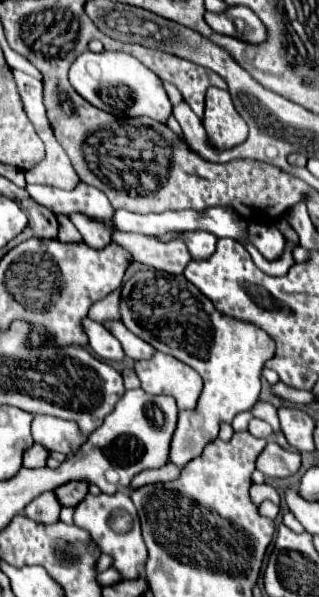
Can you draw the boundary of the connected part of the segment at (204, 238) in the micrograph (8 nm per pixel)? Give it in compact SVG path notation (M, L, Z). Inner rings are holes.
M193 231L193 233L183 233L183 239L187 241L187 247L189 247L189 253L193 257L209 257L213 251L215 251L215 245L217 245L217 237L207 233L207 231Z

